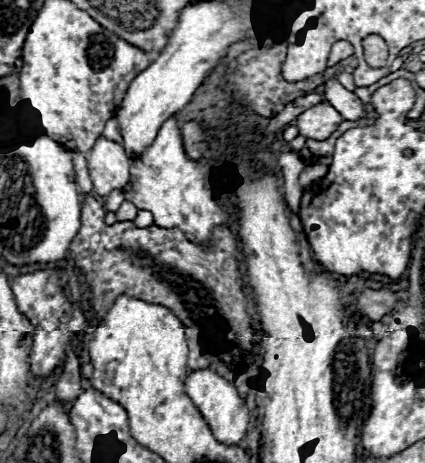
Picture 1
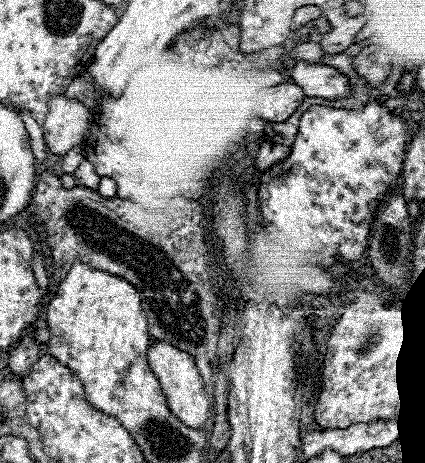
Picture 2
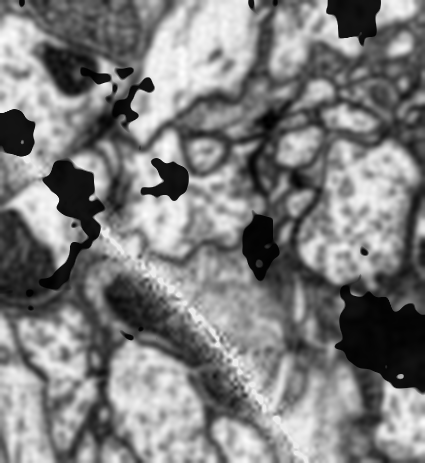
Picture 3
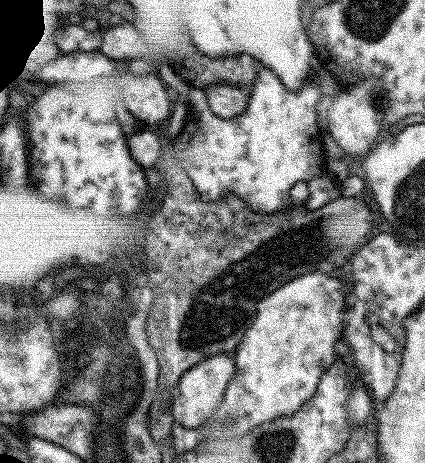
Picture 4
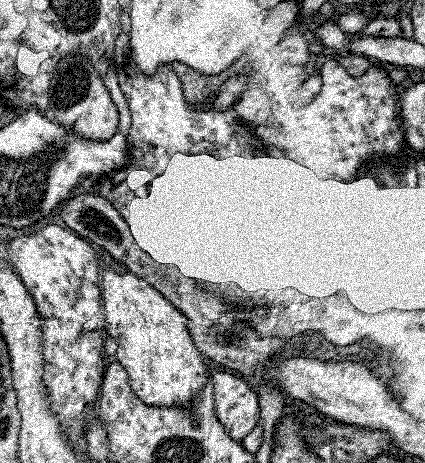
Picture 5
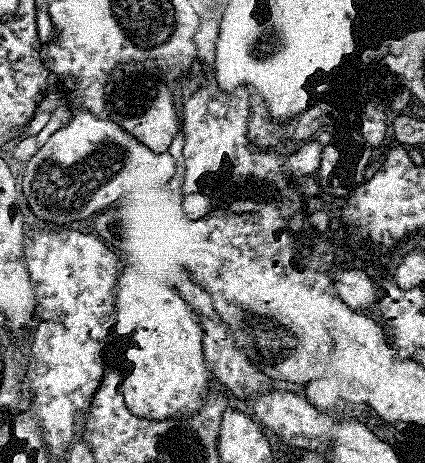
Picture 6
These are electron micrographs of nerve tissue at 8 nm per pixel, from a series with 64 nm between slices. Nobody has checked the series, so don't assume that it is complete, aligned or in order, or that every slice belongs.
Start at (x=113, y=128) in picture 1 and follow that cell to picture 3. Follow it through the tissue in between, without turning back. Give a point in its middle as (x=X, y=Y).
(x=105, y=146)

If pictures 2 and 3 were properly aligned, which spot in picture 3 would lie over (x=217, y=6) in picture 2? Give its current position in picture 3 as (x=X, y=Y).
(x=233, y=55)

